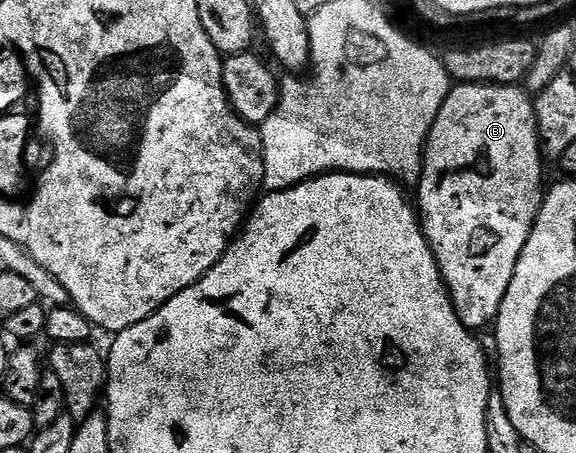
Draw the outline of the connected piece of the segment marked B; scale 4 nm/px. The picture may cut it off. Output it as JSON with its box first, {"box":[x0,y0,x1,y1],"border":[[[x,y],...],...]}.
{"box":[418,83,546,331],"border":[[[456,83],[449,88],[448,98],[442,103],[442,107],[438,111],[438,115],[434,119],[434,123],[428,132],[428,143],[424,147],[424,170],[420,172],[420,184],[418,192],[420,192],[420,201],[418,200],[418,216],[421,226],[424,230],[424,237],[428,240],[428,245],[432,249],[432,253],[436,257],[436,262],[440,268],[440,274],[444,280],[444,285],[448,288],[448,296],[452,299],[452,306],[456,308],[458,319],[462,319],[465,327],[473,331],[480,331],[483,325],[491,326],[495,322],[496,317],[500,314],[502,307],[502,299],[506,299],[506,291],[510,287],[510,279],[514,279],[514,271],[518,267],[518,259],[522,255],[522,247],[526,247],[526,239],[530,239],[530,231],[534,227],[534,223],[540,214],[540,205],[544,201],[546,184],[544,185],[544,165],[542,160],[542,150],[540,148],[540,132],[536,129],[536,106],[533,98],[520,85],[465,85],[463,83]]]}

